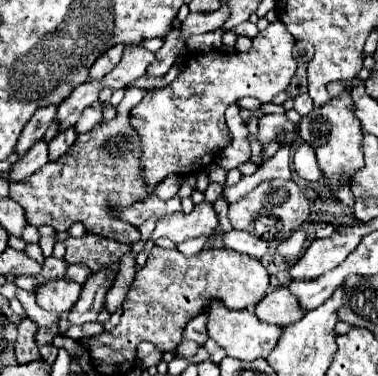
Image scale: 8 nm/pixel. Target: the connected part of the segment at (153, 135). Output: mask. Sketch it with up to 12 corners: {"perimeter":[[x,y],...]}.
{"perimeter":[[281,21],[247,53],[199,51],[131,111],[143,177],[195,175],[229,145],[225,109],[289,85]]}

